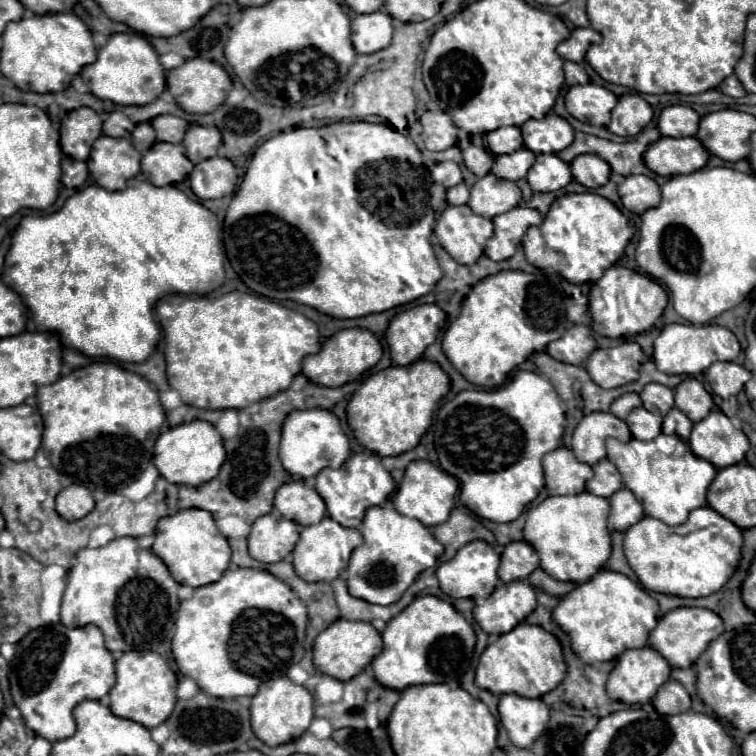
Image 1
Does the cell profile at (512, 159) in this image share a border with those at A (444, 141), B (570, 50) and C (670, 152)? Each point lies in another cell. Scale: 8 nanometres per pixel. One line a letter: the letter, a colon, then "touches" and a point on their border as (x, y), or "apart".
A: apart
B: apart
C: apart

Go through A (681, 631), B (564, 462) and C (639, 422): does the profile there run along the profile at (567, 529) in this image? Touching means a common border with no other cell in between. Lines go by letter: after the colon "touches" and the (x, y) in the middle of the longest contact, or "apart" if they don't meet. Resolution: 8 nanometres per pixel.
A: apart
B: touches (566, 495)
C: apart

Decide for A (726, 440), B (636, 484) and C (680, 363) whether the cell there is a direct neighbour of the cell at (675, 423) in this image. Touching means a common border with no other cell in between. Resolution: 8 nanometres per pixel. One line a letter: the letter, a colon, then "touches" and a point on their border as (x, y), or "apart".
A: touches (690, 431)
B: touches (675, 434)
C: apart

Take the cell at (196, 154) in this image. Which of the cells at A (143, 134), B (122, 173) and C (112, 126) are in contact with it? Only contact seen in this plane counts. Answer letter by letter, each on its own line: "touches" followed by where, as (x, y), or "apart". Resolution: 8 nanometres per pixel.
A: apart
B: apart
C: apart

